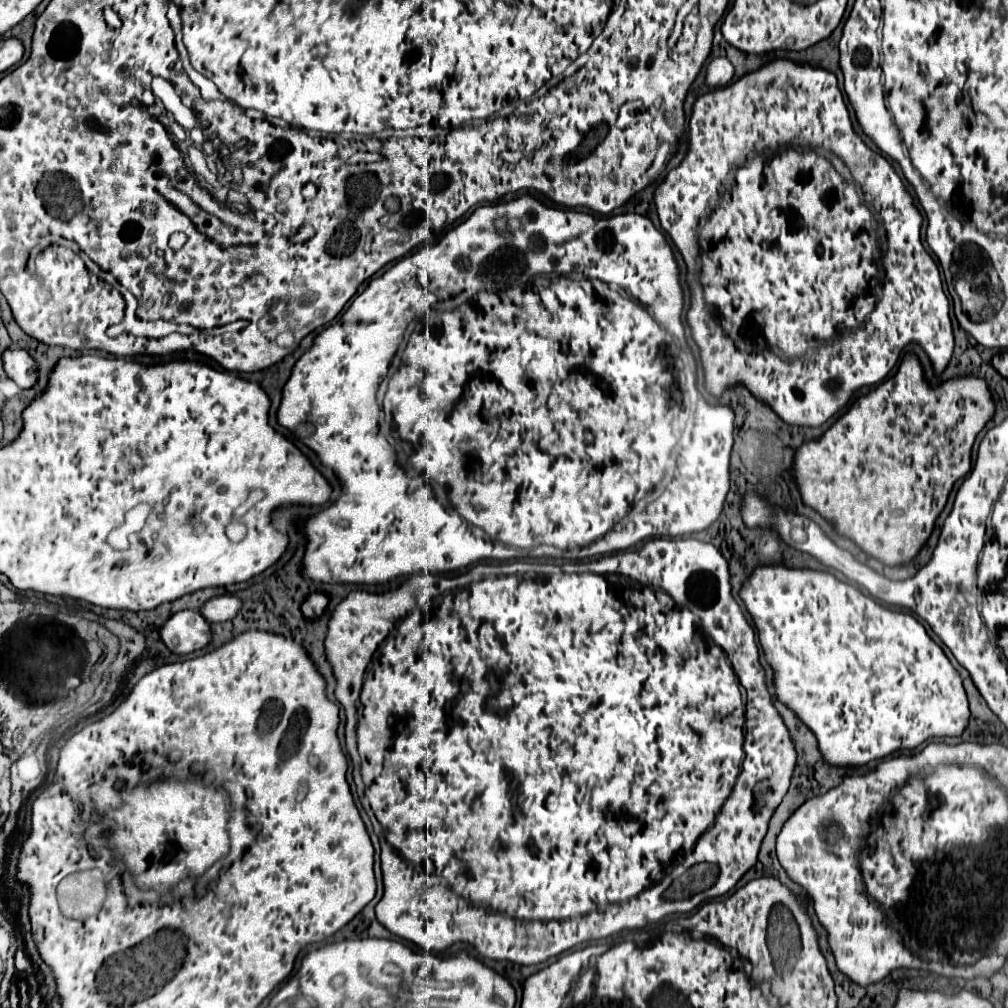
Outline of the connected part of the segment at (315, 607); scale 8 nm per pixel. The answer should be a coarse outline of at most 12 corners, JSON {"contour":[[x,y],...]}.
{"contour":[[311,593],[301,611],[307,619],[317,619],[325,611],[329,597]]}

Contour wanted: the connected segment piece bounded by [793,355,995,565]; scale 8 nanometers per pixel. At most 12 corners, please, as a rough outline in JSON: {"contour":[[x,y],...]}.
{"contour":[[917,357],[797,449],[803,503],[885,565],[931,535],[995,405]]}

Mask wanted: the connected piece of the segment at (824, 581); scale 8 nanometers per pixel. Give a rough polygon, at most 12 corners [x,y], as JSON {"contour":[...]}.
{"contour":[[757,565],[739,597],[827,765],[971,713],[911,613]]}

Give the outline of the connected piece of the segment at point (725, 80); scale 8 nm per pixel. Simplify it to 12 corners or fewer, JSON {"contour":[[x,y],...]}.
{"contour":[[725,57],[711,59],[705,69],[709,87],[725,87],[733,65]]}

